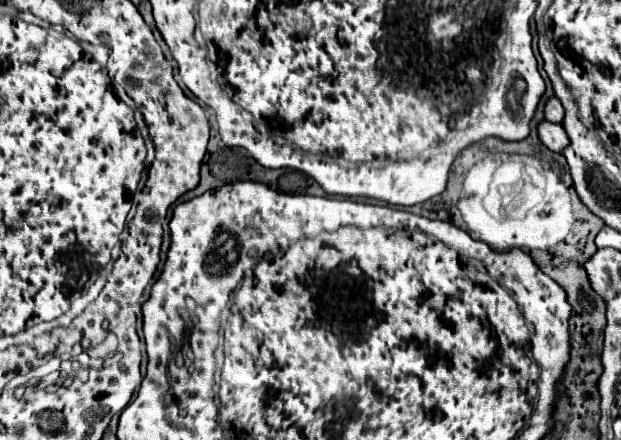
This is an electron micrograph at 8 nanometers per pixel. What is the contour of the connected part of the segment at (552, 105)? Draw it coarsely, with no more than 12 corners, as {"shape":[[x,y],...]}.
{"shape":[[557,97],[545,105],[545,117],[551,123],[563,123],[563,105]]}

